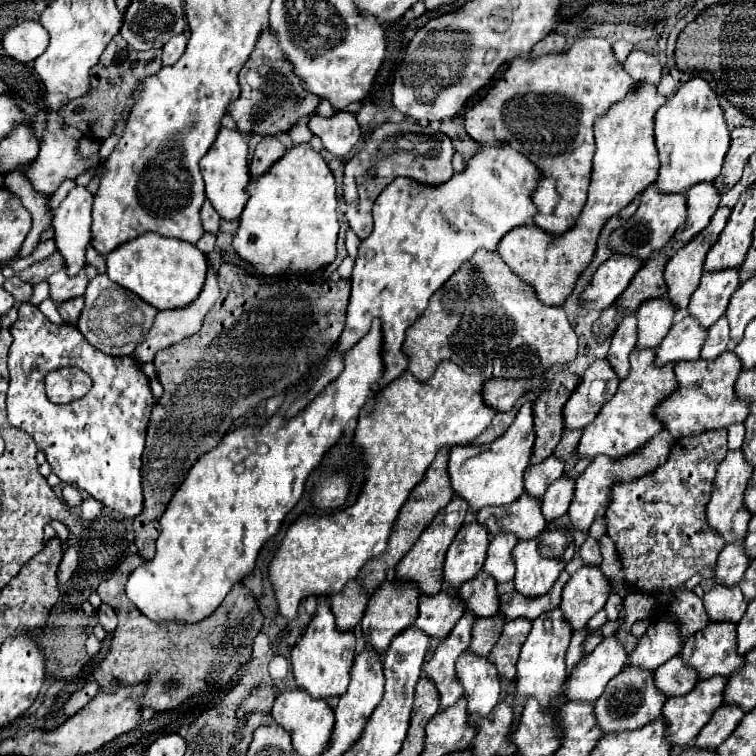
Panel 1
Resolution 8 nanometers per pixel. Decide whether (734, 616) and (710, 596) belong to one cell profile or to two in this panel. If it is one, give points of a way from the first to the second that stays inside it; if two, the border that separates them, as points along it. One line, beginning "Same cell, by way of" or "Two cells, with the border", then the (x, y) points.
Same cell, by way of (723, 605)

